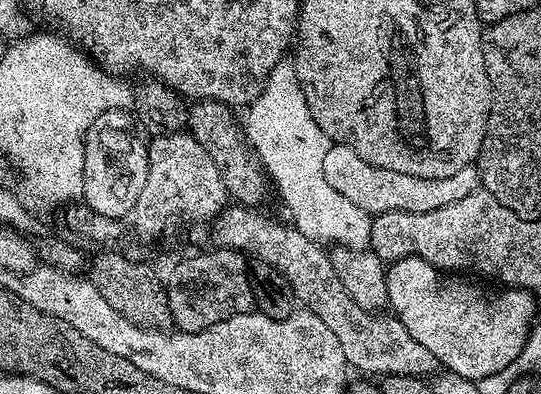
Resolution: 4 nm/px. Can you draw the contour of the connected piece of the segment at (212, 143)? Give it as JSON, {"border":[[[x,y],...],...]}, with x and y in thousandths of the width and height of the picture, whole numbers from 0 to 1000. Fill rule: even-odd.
{"border":[[[359,256],[349,282],[346,330],[360,355],[368,355],[368,365],[375,365],[383,396],[397,406],[397,426],[405,426],[405,447],[412,447],[425,505],[447,523],[475,528],[484,520],[481,513],[495,497],[497,482],[501,492],[501,462],[453,348],[447,312],[431,289],[436,287],[410,259]]]}

